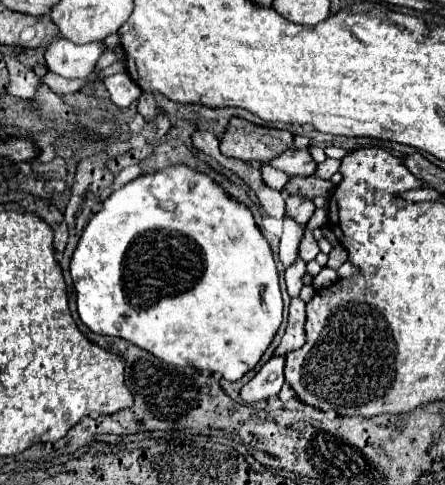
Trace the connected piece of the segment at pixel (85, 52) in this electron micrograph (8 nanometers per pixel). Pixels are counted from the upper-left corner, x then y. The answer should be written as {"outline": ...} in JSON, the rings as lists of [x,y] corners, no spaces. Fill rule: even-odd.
{"outline":[[[56,39],[48,45],[44,57],[52,73],[58,73],[68,79],[86,79],[94,71],[102,51],[104,43],[76,45],[68,43],[68,39]]]}

